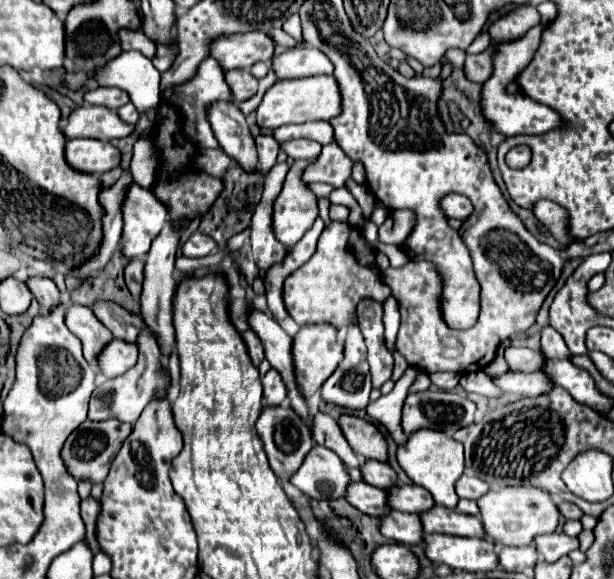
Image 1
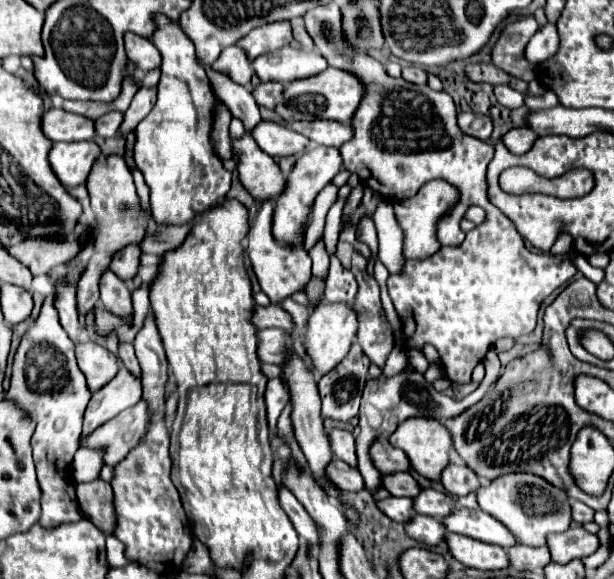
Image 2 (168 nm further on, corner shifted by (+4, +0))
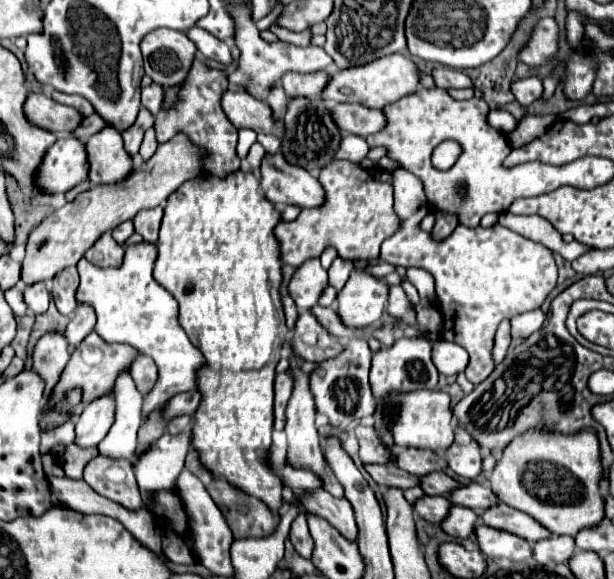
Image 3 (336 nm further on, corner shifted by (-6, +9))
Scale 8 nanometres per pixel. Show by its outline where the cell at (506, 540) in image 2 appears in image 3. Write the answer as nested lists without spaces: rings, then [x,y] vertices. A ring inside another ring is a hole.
[[[497,503],[495,507],[489,507],[487,511],[483,511],[481,521],[487,523],[487,527],[511,531],[513,535],[527,539],[531,545],[539,539],[549,537],[549,531],[545,527],[541,527],[535,519],[531,519],[527,513],[517,511],[505,503]]]

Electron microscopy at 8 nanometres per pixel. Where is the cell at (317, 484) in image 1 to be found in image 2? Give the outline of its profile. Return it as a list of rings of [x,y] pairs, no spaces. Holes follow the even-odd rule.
[[[337,458],[333,460],[333,468],[329,468],[329,472],[333,472],[333,482],[343,492],[353,492],[353,490],[363,490],[365,488],[361,472],[357,468],[351,468],[349,464],[337,460]]]

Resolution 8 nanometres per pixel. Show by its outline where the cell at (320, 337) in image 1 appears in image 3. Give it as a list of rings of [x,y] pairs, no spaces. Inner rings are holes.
[[[353,269],[345,287],[337,293],[337,315],[345,327],[369,327],[375,319],[381,321],[387,305],[387,285]]]

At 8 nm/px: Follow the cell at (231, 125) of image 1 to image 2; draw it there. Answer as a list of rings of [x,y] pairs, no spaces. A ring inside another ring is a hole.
[[[249,136],[233,140],[233,154],[239,164],[241,184],[247,188],[247,192],[257,202],[265,202],[269,198],[277,200],[287,184],[279,164],[269,154],[261,152],[261,148],[257,148]]]

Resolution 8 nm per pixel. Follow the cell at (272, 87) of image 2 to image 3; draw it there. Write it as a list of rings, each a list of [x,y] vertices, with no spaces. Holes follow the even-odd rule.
[[[317,71],[317,73],[307,73],[307,75],[299,75],[299,73],[287,73],[281,79],[281,85],[287,93],[289,99],[297,99],[297,97],[315,97],[323,91],[325,83],[327,83],[329,75],[325,71]]]

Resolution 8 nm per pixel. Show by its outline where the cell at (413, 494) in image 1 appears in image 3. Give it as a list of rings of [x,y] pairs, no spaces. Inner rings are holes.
[[[469,483],[469,485],[457,487],[455,491],[449,493],[449,499],[453,505],[469,507],[475,513],[483,513],[485,509],[489,509],[497,503],[497,497],[493,495],[493,491],[479,483]]]

